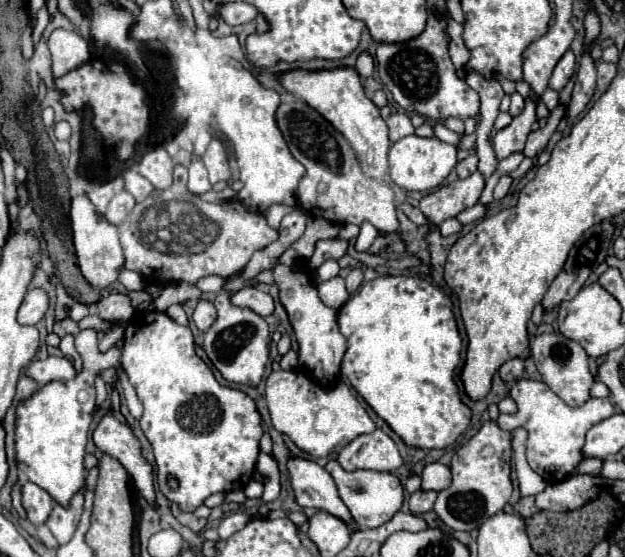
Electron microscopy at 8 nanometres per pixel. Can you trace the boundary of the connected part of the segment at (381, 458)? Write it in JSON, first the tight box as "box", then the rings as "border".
{"box":[337,428,403,472],"border":[[[379,428],[373,434],[361,434],[349,442],[337,456],[337,462],[347,472],[351,470],[375,470],[393,472],[403,464],[395,442]]]}

